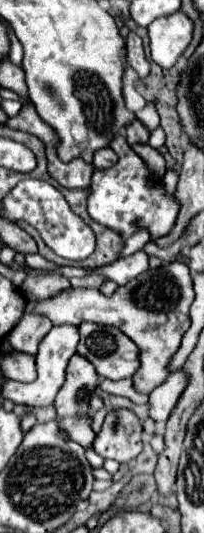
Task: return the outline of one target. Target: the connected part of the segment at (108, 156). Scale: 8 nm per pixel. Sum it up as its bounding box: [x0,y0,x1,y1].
[93,147,115,167]

